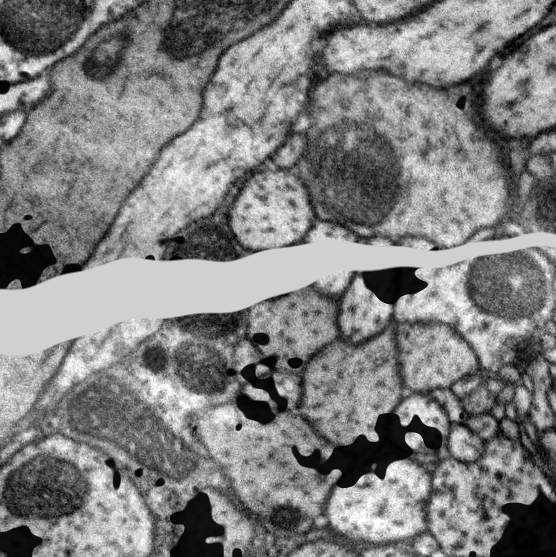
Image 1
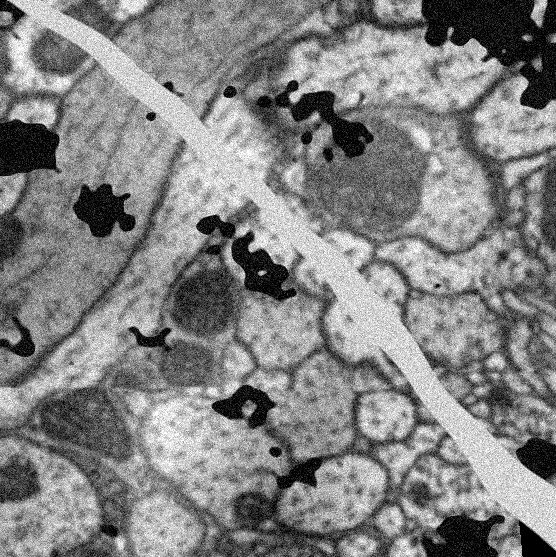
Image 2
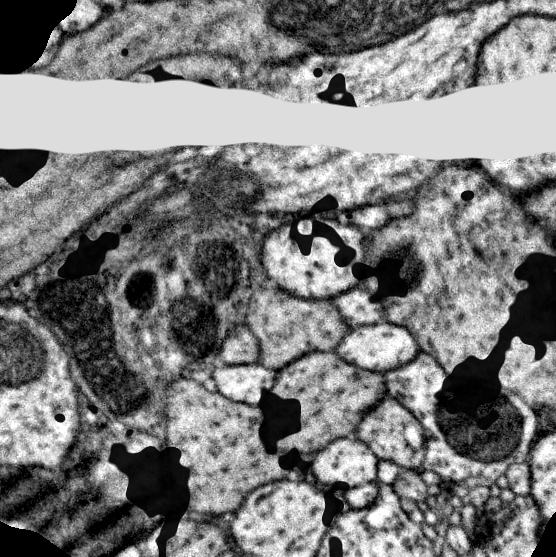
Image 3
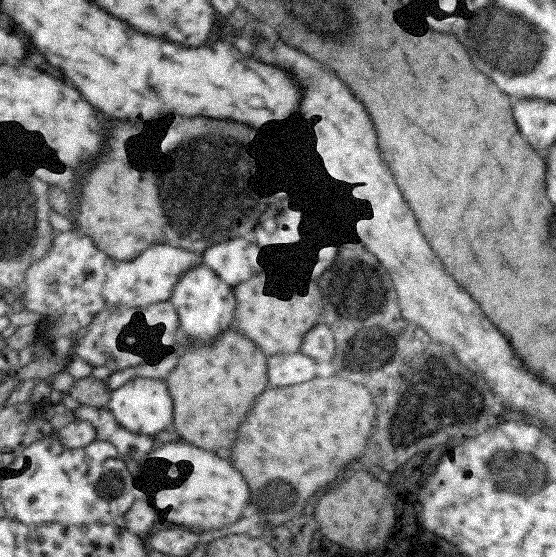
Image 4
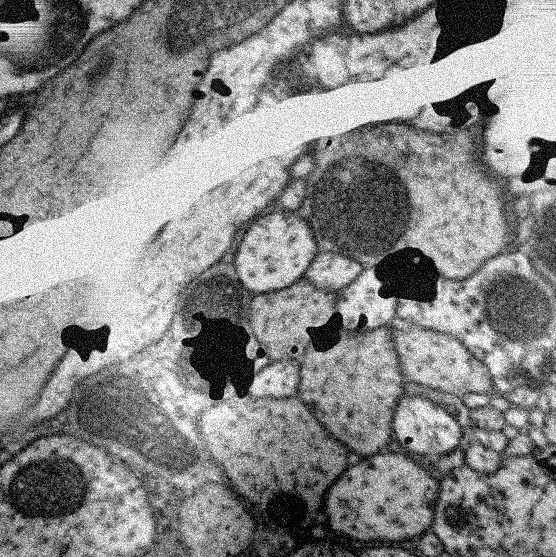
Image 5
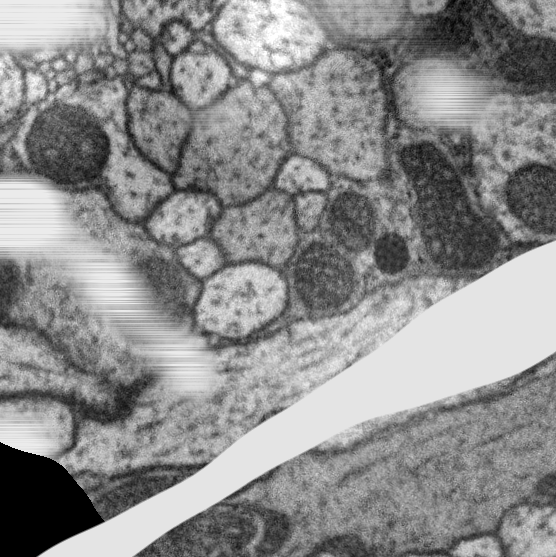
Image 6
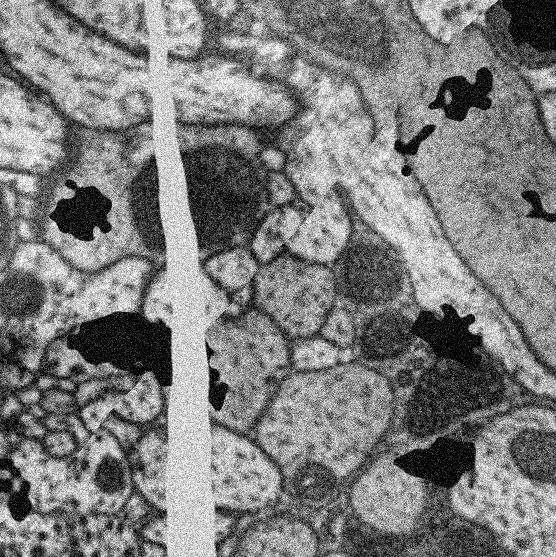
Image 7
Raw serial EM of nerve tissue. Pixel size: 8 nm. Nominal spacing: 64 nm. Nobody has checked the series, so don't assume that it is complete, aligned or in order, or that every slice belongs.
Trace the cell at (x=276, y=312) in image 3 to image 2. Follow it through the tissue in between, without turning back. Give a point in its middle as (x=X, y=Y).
(x=282, y=328)

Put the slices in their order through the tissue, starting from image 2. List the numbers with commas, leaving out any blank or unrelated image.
2, 4, 7, 5, 1, 6, 3

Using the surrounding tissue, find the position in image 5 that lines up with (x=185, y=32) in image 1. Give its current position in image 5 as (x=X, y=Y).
(x=178, y=34)

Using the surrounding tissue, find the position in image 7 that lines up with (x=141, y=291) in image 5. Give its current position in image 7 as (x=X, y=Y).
(x=438, y=255)

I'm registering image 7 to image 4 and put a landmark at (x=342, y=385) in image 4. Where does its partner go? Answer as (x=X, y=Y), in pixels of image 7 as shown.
(x=366, y=372)

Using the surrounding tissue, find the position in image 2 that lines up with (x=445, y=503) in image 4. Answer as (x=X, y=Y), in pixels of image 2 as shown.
(x=84, y=512)

